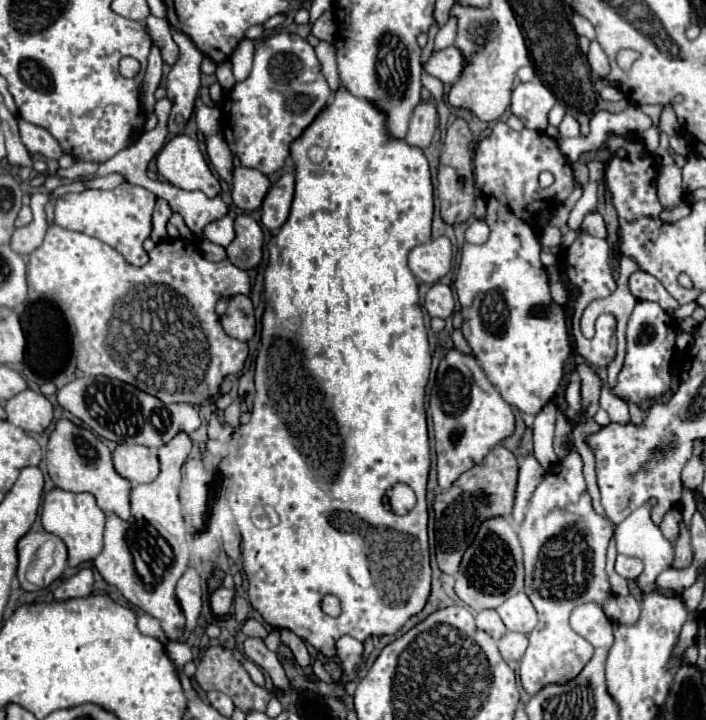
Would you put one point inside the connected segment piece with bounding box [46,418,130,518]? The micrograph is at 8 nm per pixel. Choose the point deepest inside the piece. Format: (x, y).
(78, 461)

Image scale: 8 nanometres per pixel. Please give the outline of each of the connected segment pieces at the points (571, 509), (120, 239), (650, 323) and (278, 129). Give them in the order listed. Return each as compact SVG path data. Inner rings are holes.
M570 452L544 474L544 480L536 486L528 502L518 538L526 566L524 590L538 612L538 624L532 634L528 634L530 644L520 662L520 680L528 694L536 694L542 686L564 684L578 676L594 652L592 646L570 628L568 616L572 608L582 602L602 604L610 596L604 566L612 524L592 508L578 452Z
M124 182L114 190L84 190L78 194L64 194L56 198L54 202L54 224L76 230L88 236L94 236L102 240L104 244L116 248L130 264L142 266L146 264L146 250L142 248L142 242L150 236L152 230L152 210L154 210L156 198L146 188Z
M638 302L628 320L624 366L610 392L616 398L634 404L662 396L670 386L670 362L676 348L676 334L678 328L674 318L668 316L656 302Z
M274 34L256 50L250 76L224 96L220 106L222 134L242 166L272 174L284 166L292 140L310 126L326 106L328 96L332 96L332 90L326 84L314 48L296 34Z

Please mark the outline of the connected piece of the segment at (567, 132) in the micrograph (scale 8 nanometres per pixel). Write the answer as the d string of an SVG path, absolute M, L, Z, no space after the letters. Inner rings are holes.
M566 112L566 118L564 122L558 126L560 128L560 138L564 136L574 136L574 134L580 134L580 124Z

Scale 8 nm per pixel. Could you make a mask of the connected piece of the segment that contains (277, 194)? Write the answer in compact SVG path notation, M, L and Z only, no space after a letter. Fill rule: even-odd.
M282 174L278 182L270 186L260 206L260 220L268 230L278 230L286 222L292 198L294 198L294 176Z

